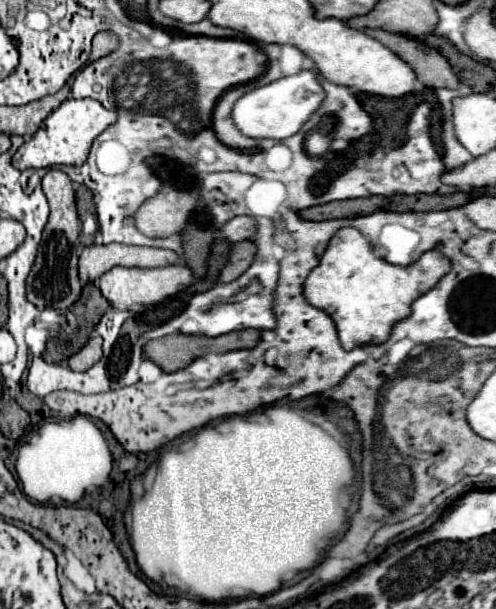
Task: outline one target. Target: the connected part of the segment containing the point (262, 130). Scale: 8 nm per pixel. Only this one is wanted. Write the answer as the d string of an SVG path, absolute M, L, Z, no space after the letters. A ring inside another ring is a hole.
M299 71L297 75L281 77L277 81L271 81L269 85L247 91L243 97L235 101L231 119L245 137L283 141L295 135L303 127L303 123L317 111L323 99L325 99L325 91L319 85L315 73Z

